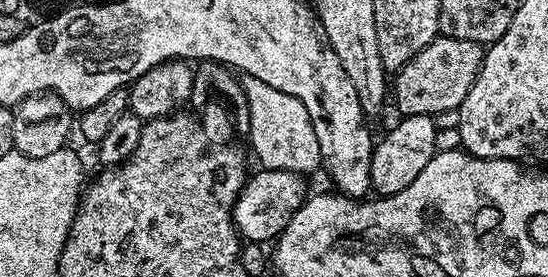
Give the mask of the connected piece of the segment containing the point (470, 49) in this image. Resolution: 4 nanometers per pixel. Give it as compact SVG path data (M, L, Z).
M437 35L424 50L420 50L407 64L397 69L392 80L392 104L398 107L397 115L432 116L438 112L453 113L464 102L468 90L480 66L484 55L483 45L467 40L457 40Z

